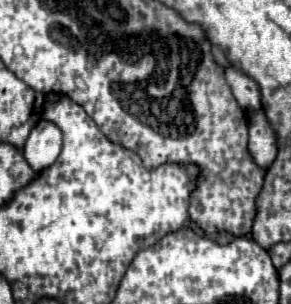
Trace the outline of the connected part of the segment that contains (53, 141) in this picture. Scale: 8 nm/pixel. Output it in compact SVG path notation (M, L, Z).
M40 120L26 140L24 158L34 172L40 172L46 166L54 164L54 160L60 154L60 148L62 148L62 134L58 126L54 126L52 122Z

